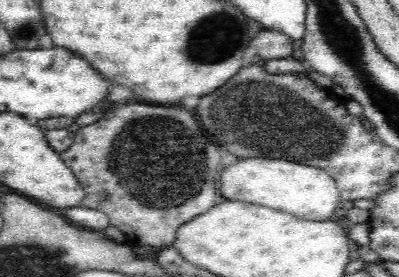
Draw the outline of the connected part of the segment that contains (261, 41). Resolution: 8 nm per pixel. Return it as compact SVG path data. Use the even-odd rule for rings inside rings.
M262 29L253 34L251 46L255 47L260 58L269 60L288 60L294 54L293 40L280 32Z

